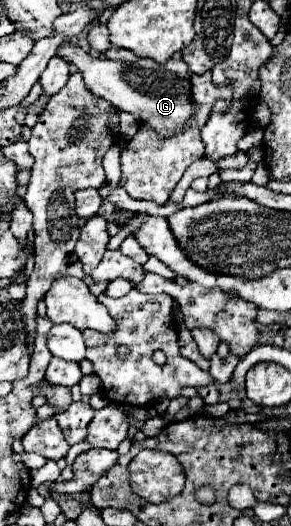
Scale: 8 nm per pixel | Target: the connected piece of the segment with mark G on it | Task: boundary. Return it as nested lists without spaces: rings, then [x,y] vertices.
[[[74,42],[62,44],[58,56],[78,68],[86,88],[92,94],[112,102],[118,110],[130,112],[138,122],[150,124],[160,136],[174,136],[196,112],[196,106],[190,98],[190,70],[182,60],[168,60],[166,64],[158,64],[148,58],[136,60],[132,64],[100,60],[78,48]]]

